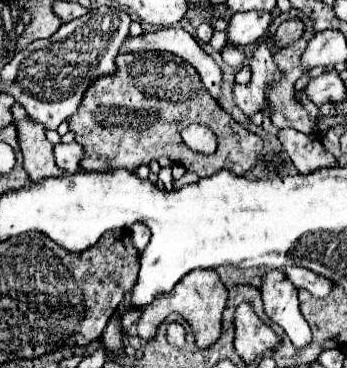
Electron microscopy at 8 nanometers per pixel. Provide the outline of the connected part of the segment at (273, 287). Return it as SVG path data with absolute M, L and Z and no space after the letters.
M267 269L261 295L267 317L287 333L297 349L307 347L311 343L311 329L299 311L297 289L287 275L277 269Z

